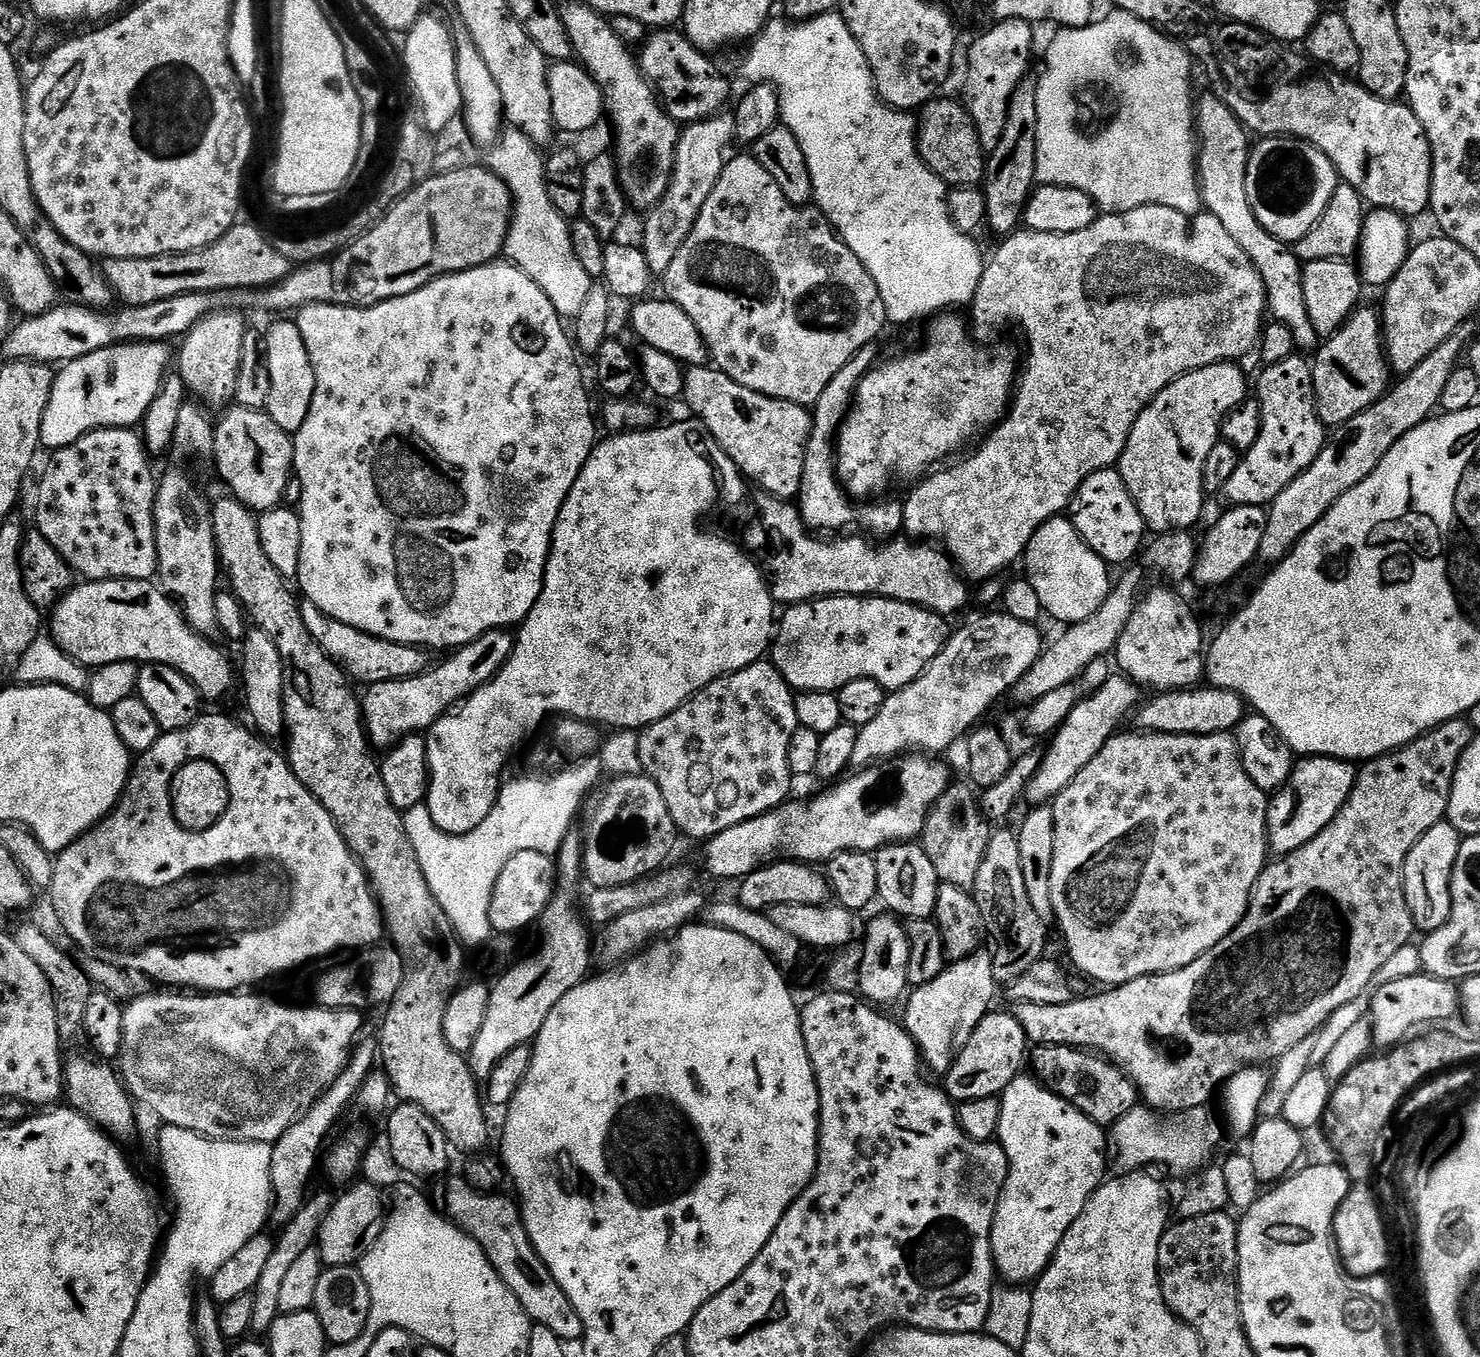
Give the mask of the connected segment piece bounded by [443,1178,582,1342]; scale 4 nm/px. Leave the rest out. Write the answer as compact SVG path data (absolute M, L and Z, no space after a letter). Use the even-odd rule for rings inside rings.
M456 1178L449 1182L448 1189L444 1192L443 1211L457 1228L461 1228L466 1235L474 1238L474 1242L478 1242L478 1246L482 1246L490 1266L494 1266L498 1278L506 1282L510 1294L514 1294L514 1298L522 1302L522 1310L526 1310L533 1324L548 1327L562 1341L579 1341L582 1329L578 1310L574 1310L570 1298L566 1298L562 1286L558 1286L554 1274L550 1274L550 1270L528 1240L524 1217L520 1215L517 1201L507 1200L500 1195L475 1192L463 1178Z

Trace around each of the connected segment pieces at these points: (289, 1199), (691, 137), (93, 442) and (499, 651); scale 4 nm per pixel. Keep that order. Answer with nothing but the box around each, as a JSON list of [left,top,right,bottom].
[[270,1043,378,1226],[639,114,736,277],[34,428,158,581],[362,630,513,749]]

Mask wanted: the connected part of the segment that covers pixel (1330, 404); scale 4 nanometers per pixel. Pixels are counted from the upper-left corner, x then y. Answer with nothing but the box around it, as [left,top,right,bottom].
[1311,307,1390,430]

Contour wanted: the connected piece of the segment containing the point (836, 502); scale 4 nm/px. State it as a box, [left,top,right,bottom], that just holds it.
[794,344,904,538]

